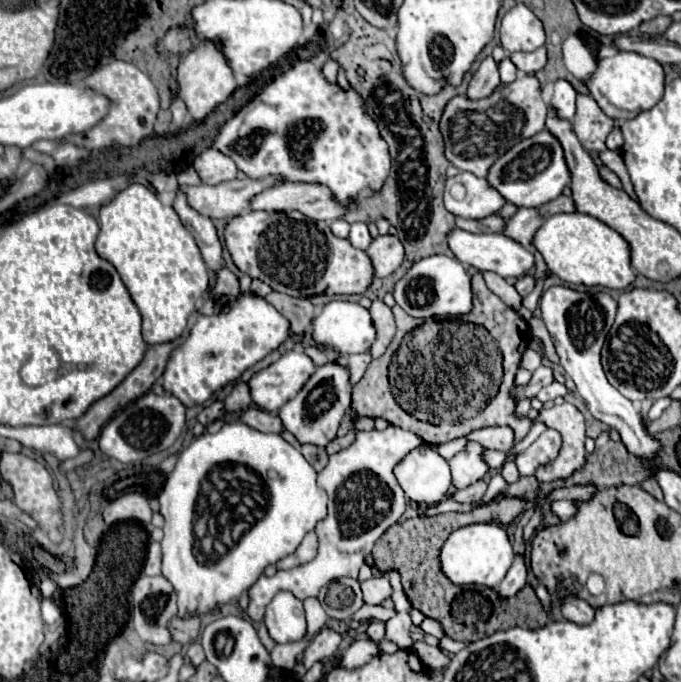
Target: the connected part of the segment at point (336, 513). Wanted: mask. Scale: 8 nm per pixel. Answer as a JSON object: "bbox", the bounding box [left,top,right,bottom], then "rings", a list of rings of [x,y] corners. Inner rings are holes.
{"bbox":[246,426,422,620],"rings":[[[388,426],[384,432],[356,432],[356,440],[346,450],[330,456],[328,466],[318,474],[318,486],[328,494],[328,516],[316,524],[316,534],[322,540],[318,554],[312,562],[306,562],[298,568],[278,570],[272,578],[260,576],[258,582],[248,590],[250,606],[246,612],[252,620],[262,620],[266,604],[280,590],[288,590],[296,598],[304,600],[318,596],[320,588],[332,580],[344,576],[354,580],[358,578],[358,570],[372,552],[374,542],[406,510],[406,494],[396,482],[392,468],[402,456],[406,456],[406,452],[418,448],[418,444],[422,444],[422,438],[414,432]],[[342,526],[346,526],[346,534]]]}

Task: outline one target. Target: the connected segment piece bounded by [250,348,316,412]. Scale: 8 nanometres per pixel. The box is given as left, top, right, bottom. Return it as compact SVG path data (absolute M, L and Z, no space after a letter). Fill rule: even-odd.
M300 348L290 350L282 354L278 362L250 378L252 400L258 408L276 412L282 404L286 404L286 400L294 398L304 388L314 372L316 364L310 356L306 356Z

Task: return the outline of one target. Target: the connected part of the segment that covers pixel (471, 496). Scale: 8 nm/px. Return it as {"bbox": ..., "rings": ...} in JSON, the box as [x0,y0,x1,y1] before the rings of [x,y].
{"bbox":[452,480,486,504],"rings":[[[478,480],[478,482],[474,482],[472,486],[468,486],[468,488],[462,488],[462,490],[456,490],[454,494],[452,494],[452,498],[456,500],[456,502],[462,502],[462,504],[474,504],[474,502],[478,502],[478,500],[482,500],[482,496],[486,494],[486,482],[484,480]]]}

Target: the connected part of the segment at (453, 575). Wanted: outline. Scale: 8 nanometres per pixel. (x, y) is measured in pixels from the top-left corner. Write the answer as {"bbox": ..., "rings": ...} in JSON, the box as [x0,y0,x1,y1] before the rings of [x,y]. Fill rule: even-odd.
{"bbox":[440,522,514,588],"rings":[[[494,522],[470,524],[454,530],[444,542],[440,552],[442,572],[454,584],[484,584],[488,588],[498,588],[508,568],[512,566],[512,560],[514,560],[514,550],[508,540],[508,534],[502,526]]]}

